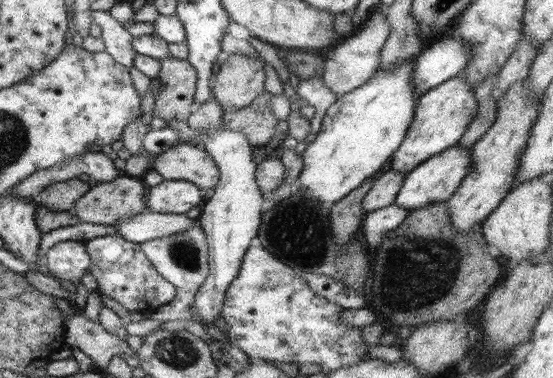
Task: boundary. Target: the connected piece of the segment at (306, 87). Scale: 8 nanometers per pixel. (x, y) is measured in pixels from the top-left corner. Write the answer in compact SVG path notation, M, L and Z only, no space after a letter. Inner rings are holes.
M320 77L300 79L298 88L295 89L301 101L316 108L316 114L312 119L312 136L320 131L321 123L328 109L337 101L334 92L324 83Z

